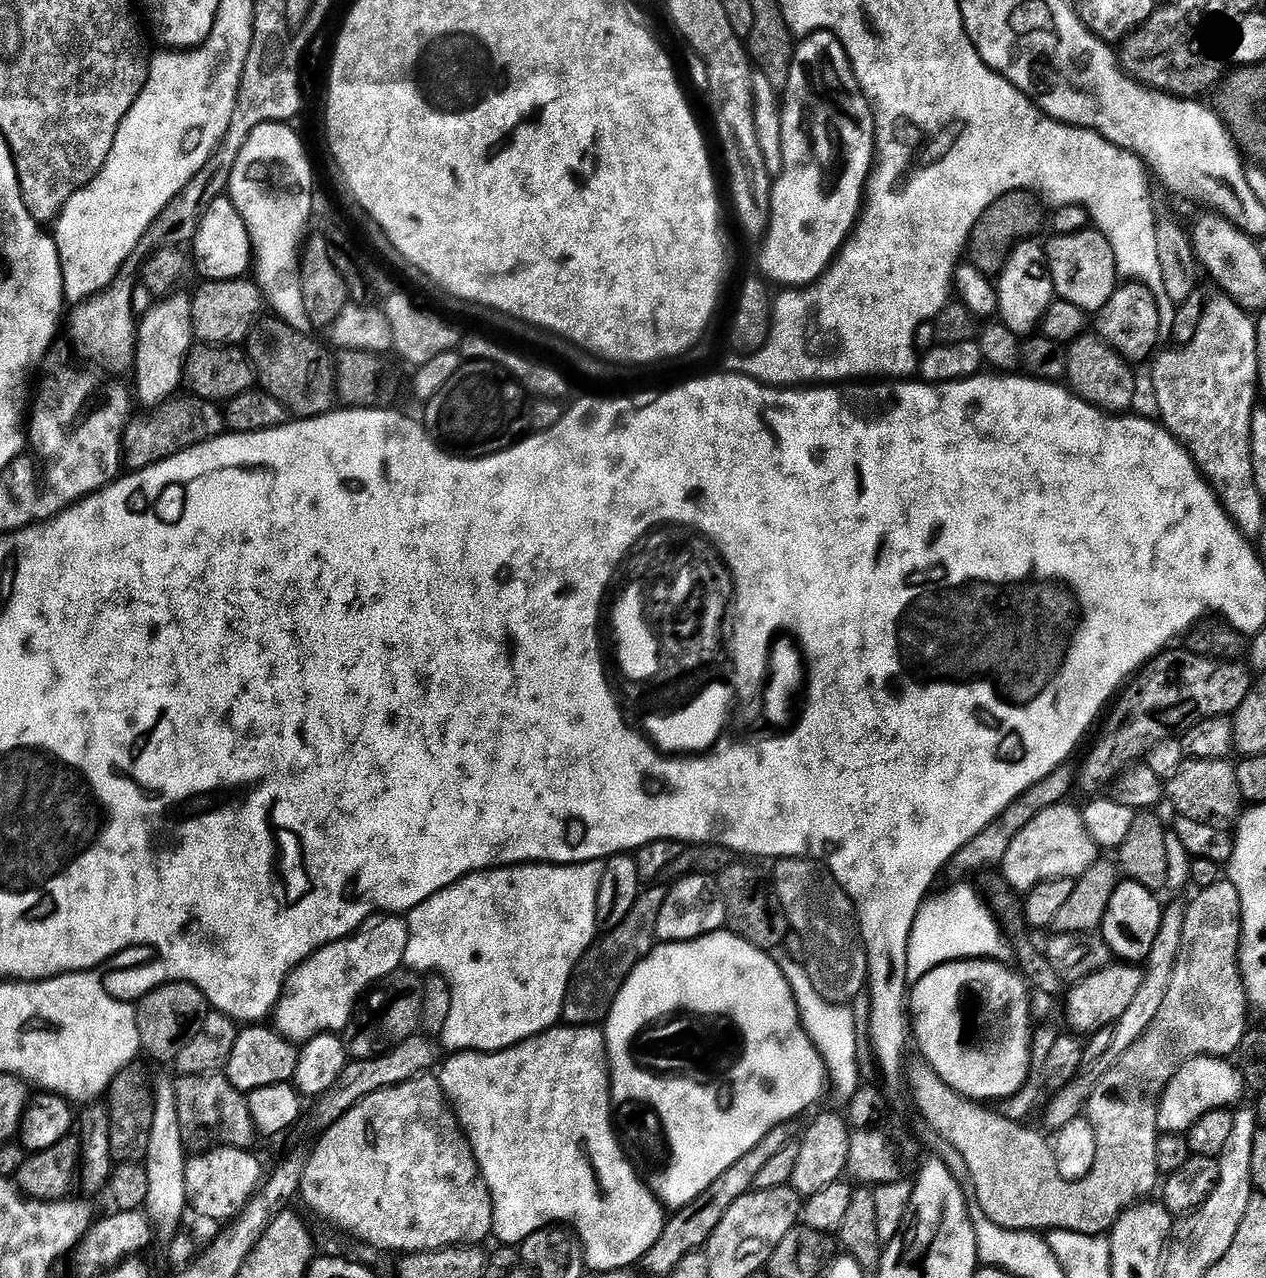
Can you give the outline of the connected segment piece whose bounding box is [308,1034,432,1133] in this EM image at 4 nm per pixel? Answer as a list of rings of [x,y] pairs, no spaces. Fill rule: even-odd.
[[[424,1034],[414,1035],[392,1051],[373,1060],[355,1060],[348,1062],[341,1076],[328,1092],[315,1101],[316,1109],[308,1120],[308,1128],[312,1132],[319,1133],[327,1130],[338,1118],[342,1118],[358,1102],[362,1102],[370,1094],[374,1094],[383,1088],[393,1088],[402,1082],[410,1082],[414,1077],[427,1073],[432,1064],[432,1044],[424,1037]]]

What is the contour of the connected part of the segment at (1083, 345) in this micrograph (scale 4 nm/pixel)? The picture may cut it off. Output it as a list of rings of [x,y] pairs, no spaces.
[[[1085,334],[1072,343],[1067,353],[1066,380],[1071,391],[1075,392],[1080,399],[1109,414],[1124,414],[1131,409],[1134,402],[1137,373],[1133,365],[1123,360],[1106,341],[1095,334]]]

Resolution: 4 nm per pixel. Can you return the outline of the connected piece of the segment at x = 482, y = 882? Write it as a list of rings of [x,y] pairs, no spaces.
[[[591,860],[585,864],[514,864],[511,868],[490,868],[486,872],[472,872],[463,876],[457,884],[443,888],[441,892],[407,913],[408,945],[404,964],[417,968],[420,972],[441,972],[448,979],[448,988],[452,991],[452,1005],[449,1006],[448,1017],[444,1020],[444,1044],[452,1048],[448,1050],[453,1053],[502,1052],[505,1048],[513,1048],[515,1044],[529,1040],[532,1036],[540,1036],[561,1023],[572,976],[576,973],[580,960],[598,939],[598,890],[602,886],[604,866],[605,861]]]

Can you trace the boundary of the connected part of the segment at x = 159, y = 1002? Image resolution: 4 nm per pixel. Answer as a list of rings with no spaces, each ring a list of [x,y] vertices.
[[[174,980],[162,986],[158,986],[150,994],[146,994],[138,1002],[138,1015],[140,1018],[140,1043],[145,1053],[152,1052],[156,1060],[175,1061],[176,1055],[179,1054],[190,1042],[194,1042],[198,1030],[206,1026],[206,1018],[210,1011],[208,999],[204,997],[204,992],[196,984],[188,984],[184,980]]]

